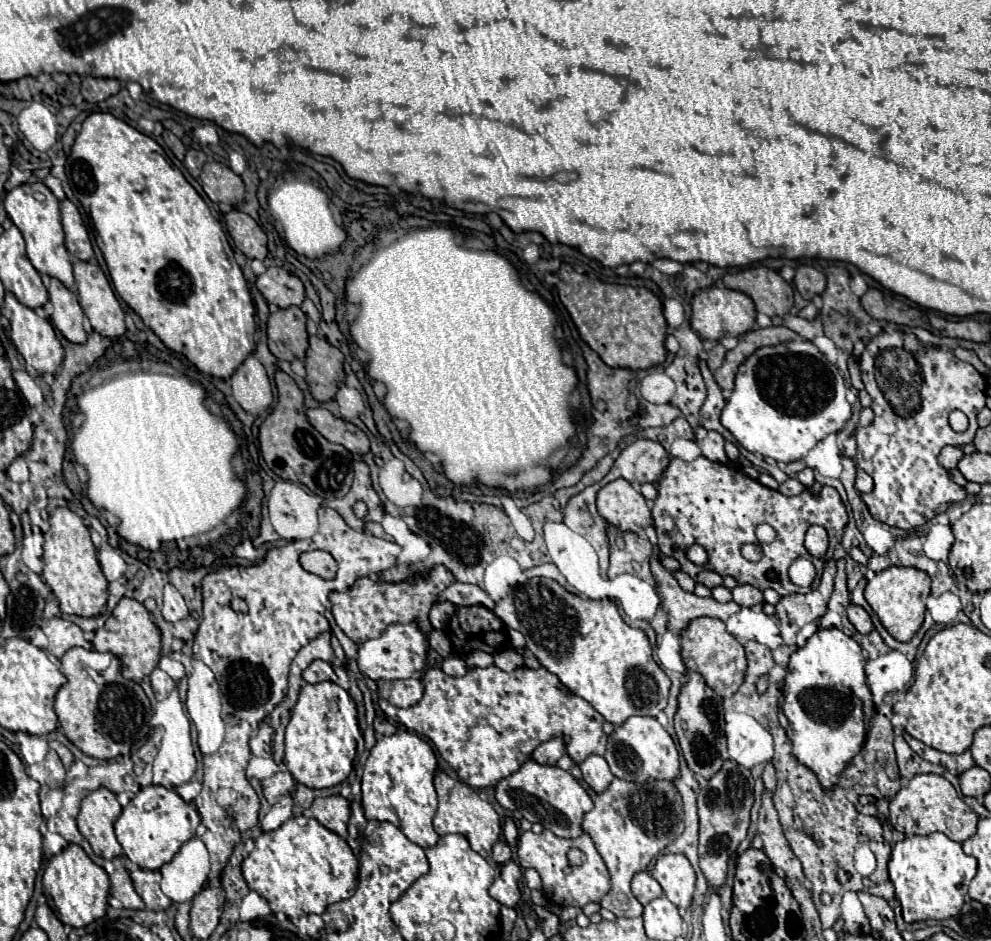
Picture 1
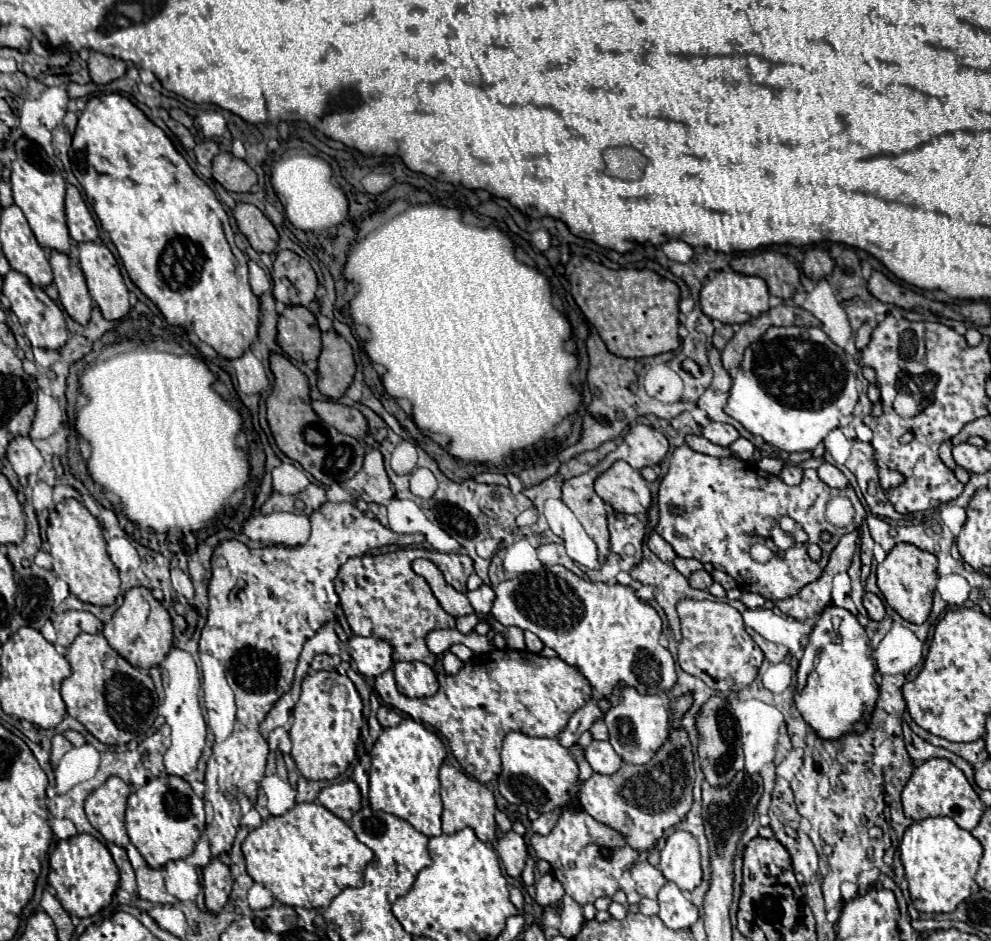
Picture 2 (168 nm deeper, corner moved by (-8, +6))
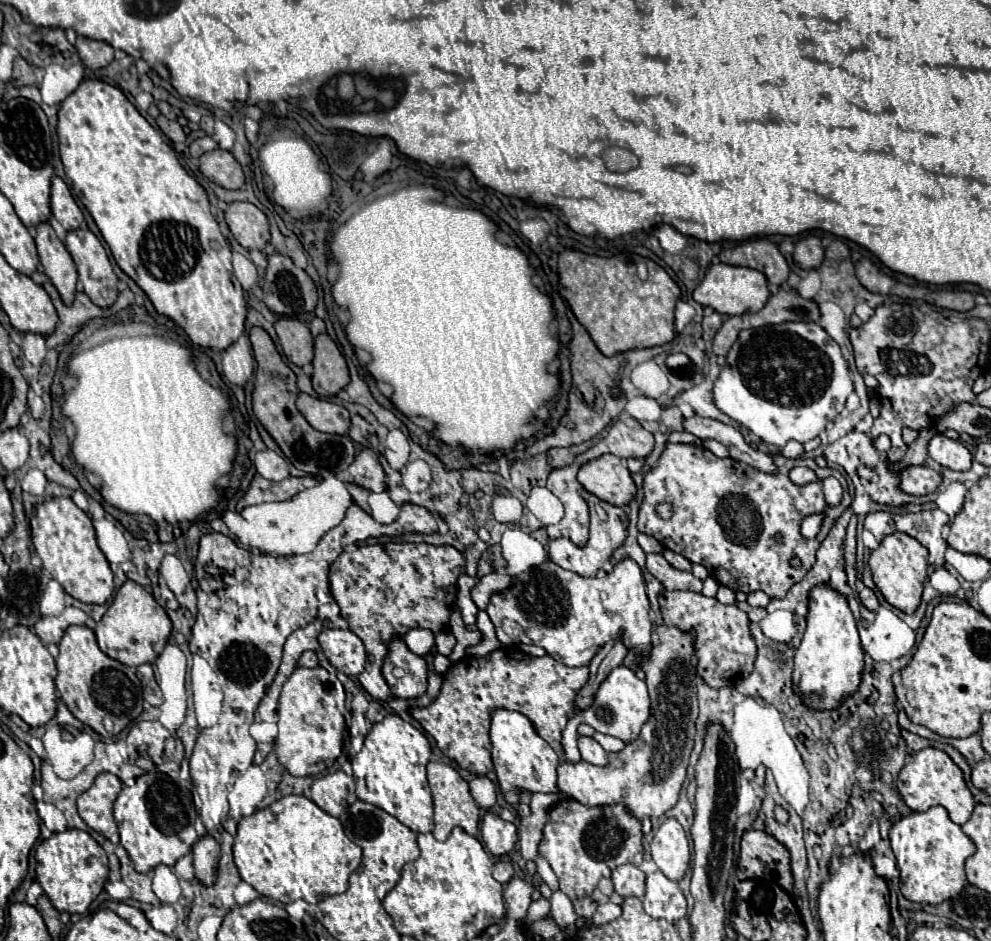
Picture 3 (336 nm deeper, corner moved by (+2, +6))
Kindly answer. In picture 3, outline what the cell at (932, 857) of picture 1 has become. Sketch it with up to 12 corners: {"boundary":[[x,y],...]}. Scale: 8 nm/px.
{"boundary":[[944,807],[890,829],[906,899],[938,905],[966,885],[974,841]]}

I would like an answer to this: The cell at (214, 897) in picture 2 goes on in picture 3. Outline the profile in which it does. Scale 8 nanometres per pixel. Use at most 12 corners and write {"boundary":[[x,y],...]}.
{"boundary":[[212,835],[192,847],[196,879],[212,885],[220,843]]}

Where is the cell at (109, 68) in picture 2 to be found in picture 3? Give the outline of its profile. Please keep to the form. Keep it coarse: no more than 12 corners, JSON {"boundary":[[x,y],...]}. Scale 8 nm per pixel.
{"boundary":[[78,35],[76,49],[88,69],[106,67],[114,49]]}

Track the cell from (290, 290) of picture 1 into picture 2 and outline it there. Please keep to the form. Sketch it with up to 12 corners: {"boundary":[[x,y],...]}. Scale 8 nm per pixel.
{"boundary":[[278,251],[272,265],[274,297],[308,307],[318,279],[306,259]]}

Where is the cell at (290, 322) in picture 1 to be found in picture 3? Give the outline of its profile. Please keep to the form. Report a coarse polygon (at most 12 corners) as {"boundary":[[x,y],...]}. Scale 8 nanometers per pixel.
{"boundary":[[278,319],[274,327],[288,361],[314,357],[314,337],[302,321]]}

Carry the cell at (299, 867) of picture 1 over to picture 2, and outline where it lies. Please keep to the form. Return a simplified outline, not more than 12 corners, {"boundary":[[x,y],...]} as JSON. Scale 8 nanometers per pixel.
{"boundary":[[318,803],[242,843],[282,905],[328,909],[372,851]]}

